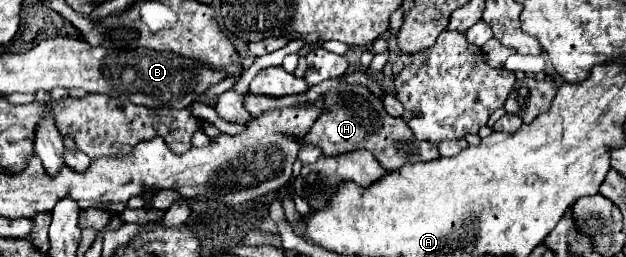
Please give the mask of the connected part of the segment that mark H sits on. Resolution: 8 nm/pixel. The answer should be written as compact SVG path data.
M344 76L336 80L324 80L316 86L310 86L304 94L296 96L256 96L252 92L244 94L244 108L250 112L252 118L268 112L268 110L282 110L296 104L314 104L318 98L324 98L324 112L308 130L306 136L298 142L300 146L316 146L326 156L340 156L354 150L370 150L374 158L380 162L382 168L388 172L400 170L404 164L416 162L430 162L440 158L438 146L432 142L418 142L412 130L404 124L402 118L392 118L382 106L382 100L376 100L368 88L360 88L360 84L348 84Z

